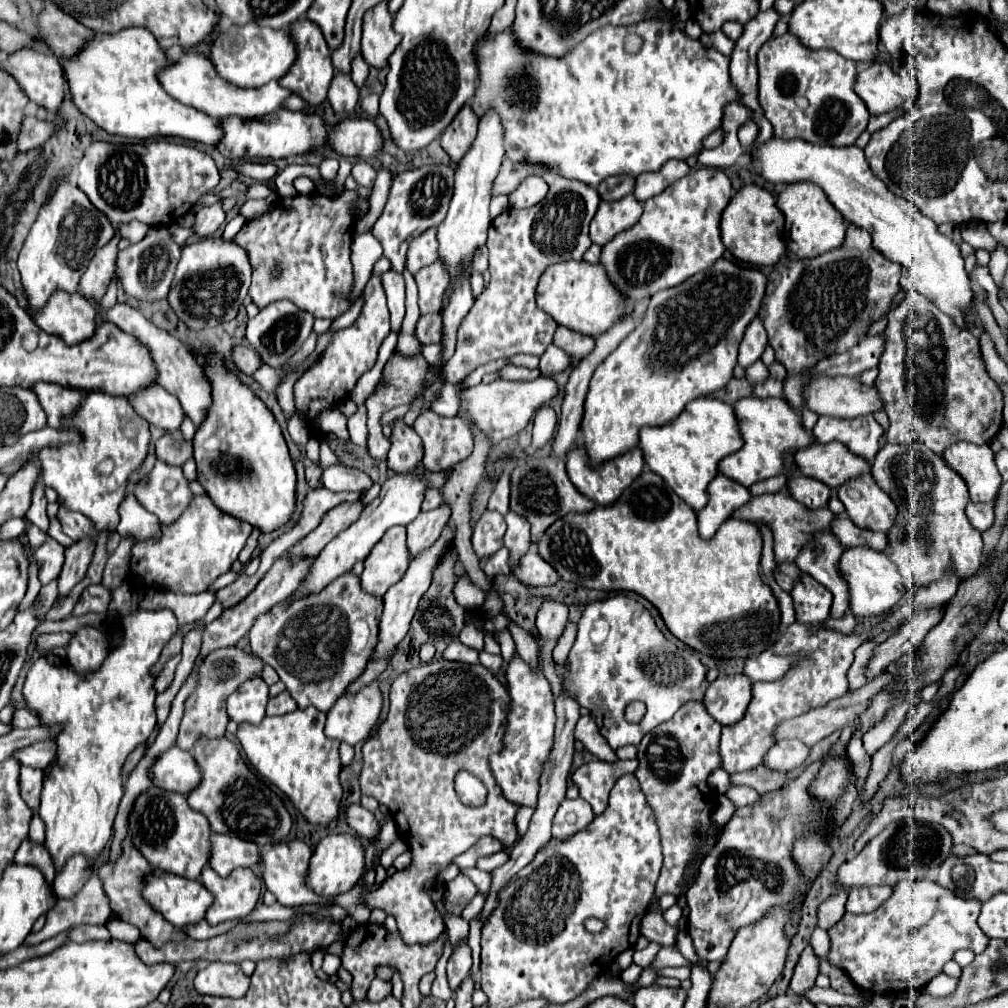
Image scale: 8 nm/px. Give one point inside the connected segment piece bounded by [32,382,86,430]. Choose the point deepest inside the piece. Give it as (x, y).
(57, 401)

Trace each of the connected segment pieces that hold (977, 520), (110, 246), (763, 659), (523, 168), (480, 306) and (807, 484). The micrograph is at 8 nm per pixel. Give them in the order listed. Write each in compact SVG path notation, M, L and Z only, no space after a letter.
M970 502L966 508L966 514L968 514L970 524L978 532L984 532L994 524L994 504L992 502L980 502L980 504Z
M116 228L114 238L104 248L98 248L94 258L90 260L90 266L80 280L80 292L88 300L92 300L92 298L98 300L106 294L106 288L116 272L116 254L118 254L120 238L122 238L120 230Z
M766 650L760 656L746 660L744 674L752 682L758 682L758 680L776 682L778 678L782 678L782 674L786 674L786 670L790 670L790 666L794 666L794 662L798 662L798 656L782 658L782 656L774 654L772 650Z
M508 158L502 162L500 174L494 180L494 194L510 194L518 188L518 184L528 176L542 176L546 166L526 166L526 162L512 164Z
M544 174L544 180L548 182L548 194L544 200L540 200L532 208L516 210L516 208L506 208L498 218L492 220L490 230L488 230L488 250L490 250L490 274L492 280L486 286L486 290L476 298L472 310L468 316L462 320L458 328L458 342L456 342L456 352L454 356L446 362L444 374L446 380L450 382L460 382L478 367L499 359L508 359L514 354L534 354L540 356L554 338L554 330L558 324L550 314L540 310L536 306L536 286L544 270L562 260L582 260L584 252L592 246L592 240L588 236L588 224L594 218L600 196L596 188L586 186L584 182L570 182L568 178L562 178L562 174Z
M800 474L790 478L788 490L790 490L794 500L798 500L800 504L804 504L810 510L824 508L830 500L830 494L832 494L832 490L826 484L822 484L820 480L806 478L806 476L800 476Z

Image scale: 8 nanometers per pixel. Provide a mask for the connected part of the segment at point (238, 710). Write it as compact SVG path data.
M262 678L246 680L230 698L228 698L228 716L242 724L260 724L266 716L266 702L268 702L268 686Z

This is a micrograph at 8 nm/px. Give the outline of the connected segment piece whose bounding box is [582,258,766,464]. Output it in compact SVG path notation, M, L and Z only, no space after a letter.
M718 258L710 270L690 276L686 282L654 294L646 310L646 322L642 318L642 322L638 322L638 326L598 364L592 374L582 420L582 444L590 462L600 464L632 450L638 446L638 430L642 426L664 426L672 422L690 400L722 390L734 378L738 346L744 338L746 326L754 316L758 316L764 294L764 272L740 266L726 258Z

